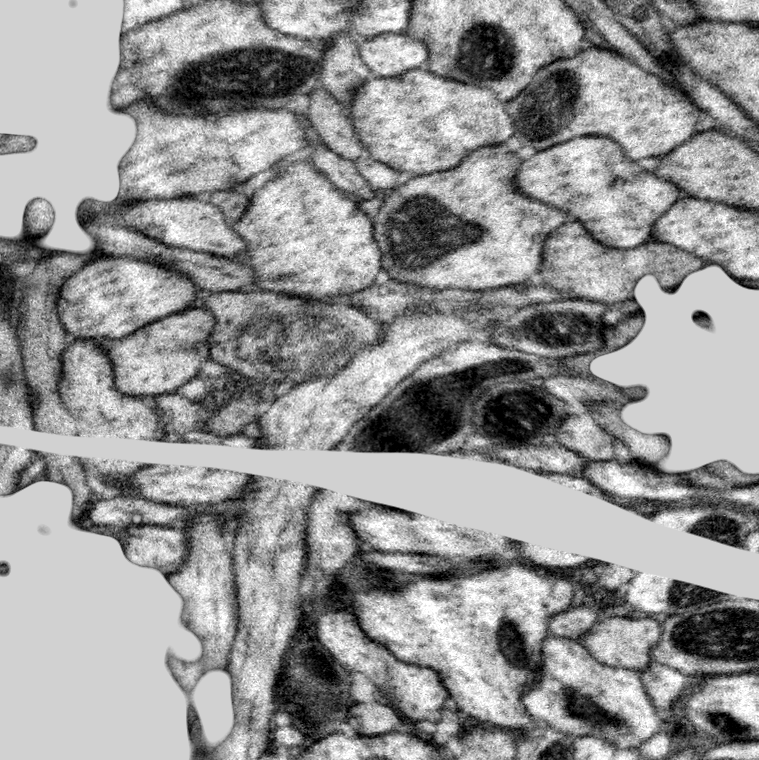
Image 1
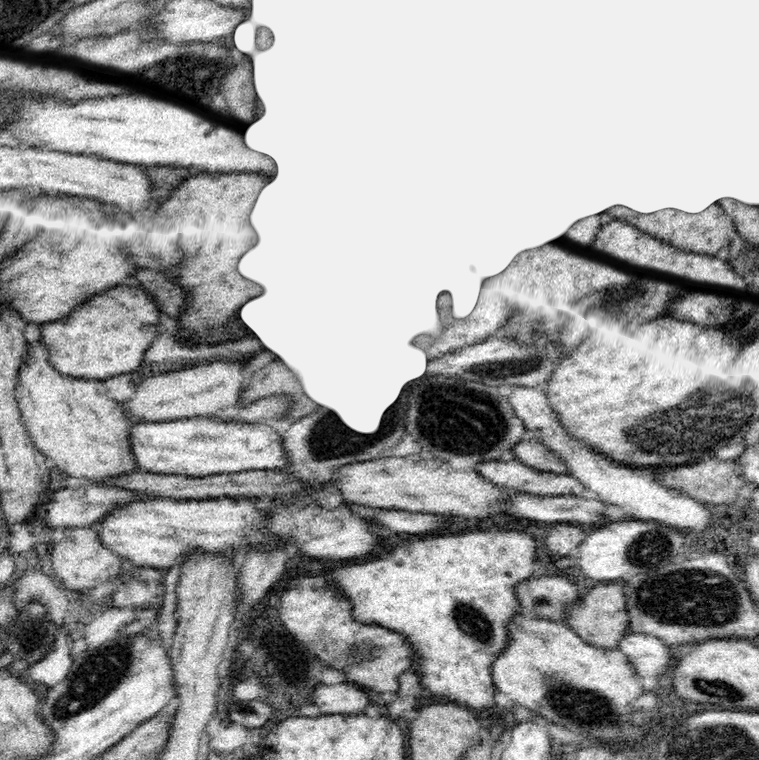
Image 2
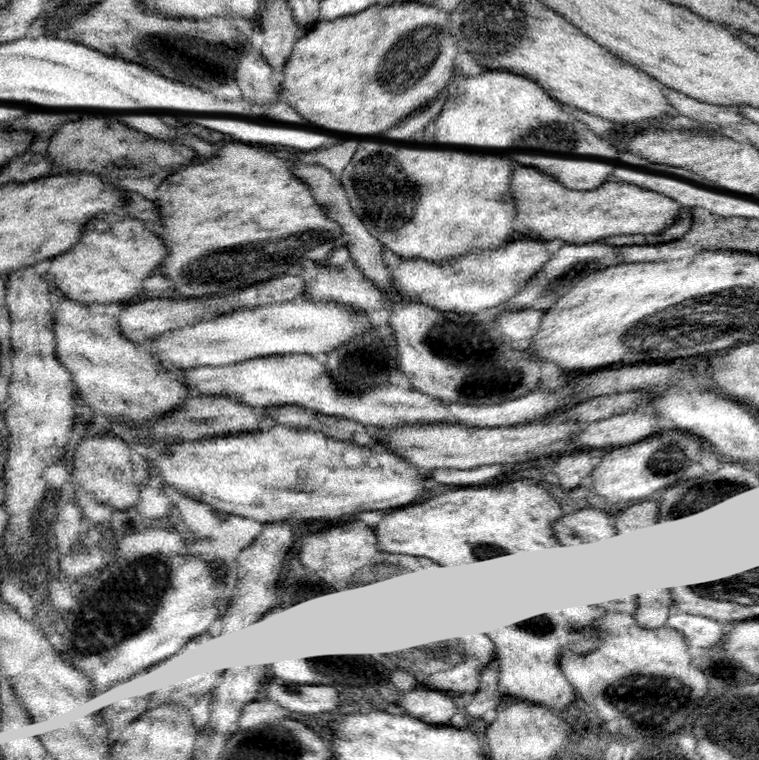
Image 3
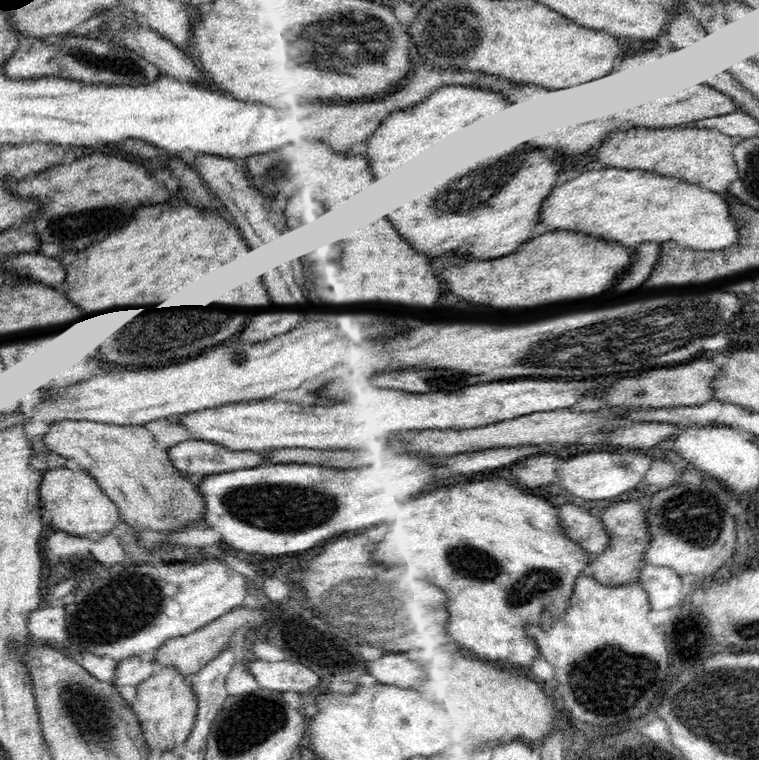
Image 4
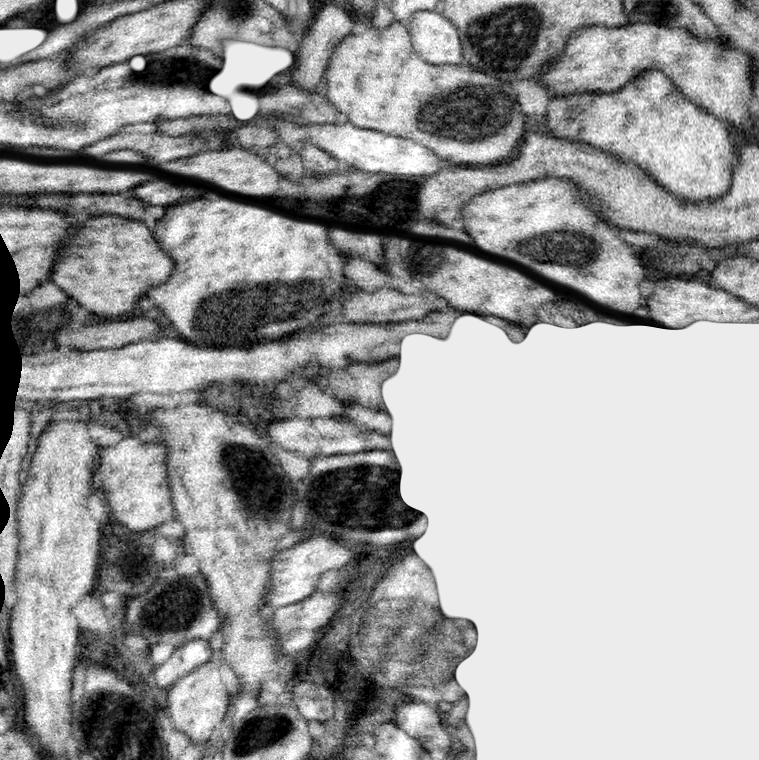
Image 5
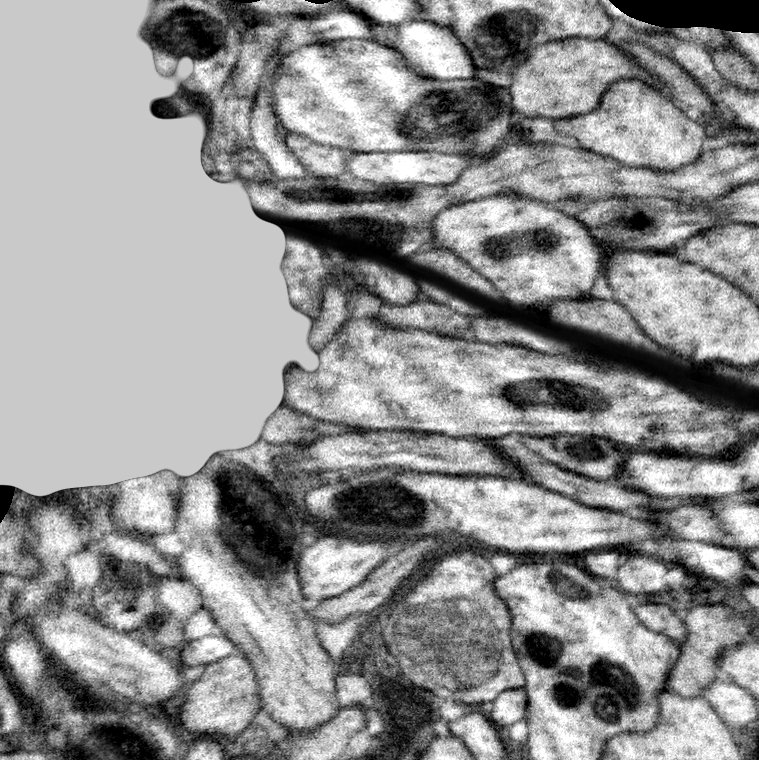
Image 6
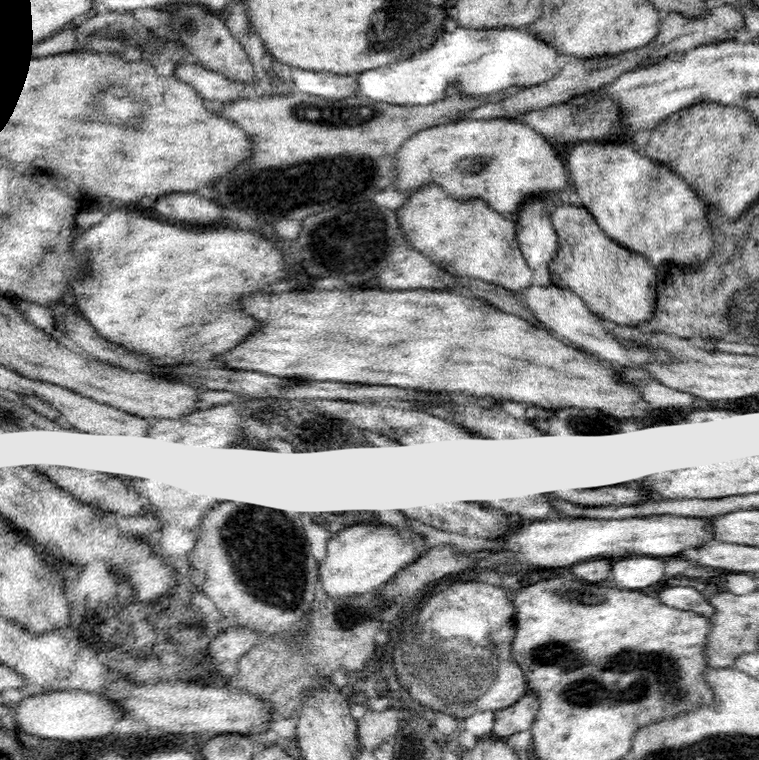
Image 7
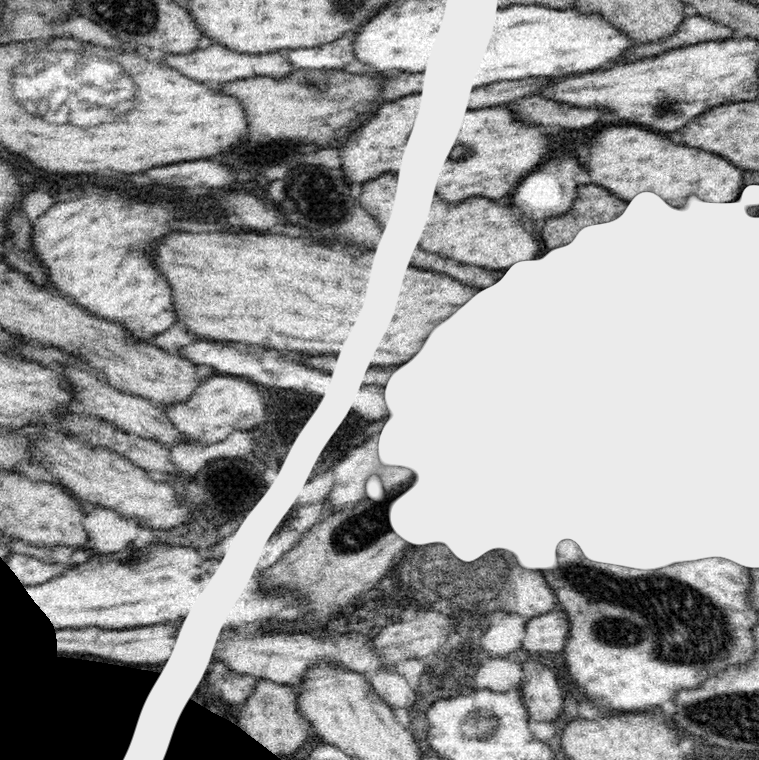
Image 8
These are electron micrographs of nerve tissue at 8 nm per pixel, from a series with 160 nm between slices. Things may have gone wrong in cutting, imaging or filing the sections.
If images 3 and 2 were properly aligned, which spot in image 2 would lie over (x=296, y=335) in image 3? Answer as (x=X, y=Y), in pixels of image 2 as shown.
(x=280, y=407)

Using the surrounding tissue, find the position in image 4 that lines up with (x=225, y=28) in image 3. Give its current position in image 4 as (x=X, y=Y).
(x=154, y=0)

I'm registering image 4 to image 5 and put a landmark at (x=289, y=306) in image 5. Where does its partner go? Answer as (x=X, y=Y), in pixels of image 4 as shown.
(x=205, y=327)

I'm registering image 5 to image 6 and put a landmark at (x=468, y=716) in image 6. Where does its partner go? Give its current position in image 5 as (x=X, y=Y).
(x=435, y=717)

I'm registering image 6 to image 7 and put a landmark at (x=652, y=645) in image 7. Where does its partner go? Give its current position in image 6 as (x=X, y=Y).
(x=642, y=667)

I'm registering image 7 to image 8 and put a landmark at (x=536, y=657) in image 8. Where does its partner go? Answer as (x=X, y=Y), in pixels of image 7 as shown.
(x=518, y=738)

